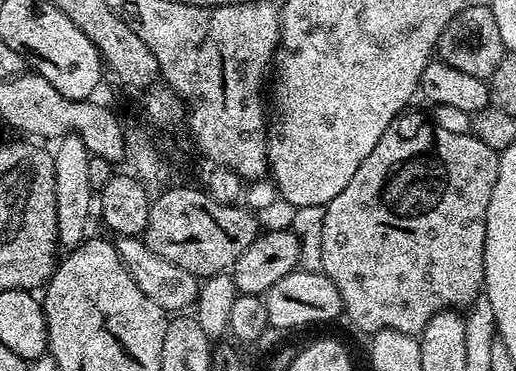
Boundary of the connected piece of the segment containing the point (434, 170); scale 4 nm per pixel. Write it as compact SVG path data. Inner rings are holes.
M403 112L394 119L392 124L388 124L388 128L384 132L384 136L380 136L380 144L376 144L376 148L372 148L372 152L368 152L368 156L364 159L364 164L360 164L360 168L356 168L356 176L352 176L352 180L348 180L348 188L344 188L344 192L340 192L340 196L336 196L336 200L332 200L326 207L324 215L323 228L323 268L321 273L326 274L332 280L332 284L336 284L336 288L342 297L342 308L345 317L350 317L350 322L358 330L363 330L366 336L373 336L381 330L395 330L396 332L404 332L405 334L421 335L422 329L426 327L428 322L432 320L432 316L436 316L441 310L452 310L455 308L469 308L479 298L484 290L484 240L486 239L486 217L488 216L488 200L492 200L492 188L496 188L496 176L498 175L498 159L499 151L486 148L479 138L475 138L473 133L457 134L456 132L447 132L444 128L440 128L429 117L426 118L422 114L410 114L411 112Z

